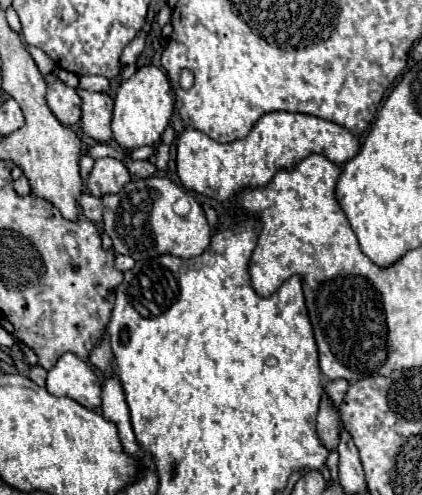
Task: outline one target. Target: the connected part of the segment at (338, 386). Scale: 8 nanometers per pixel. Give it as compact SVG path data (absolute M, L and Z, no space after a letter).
M344 379L340 381L328 381L324 387L324 395L330 395L330 399L334 399L334 403L340 403L340 399L346 395L348 383Z

